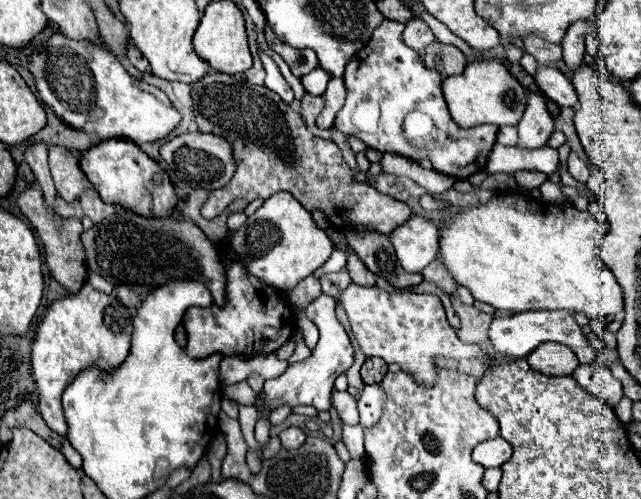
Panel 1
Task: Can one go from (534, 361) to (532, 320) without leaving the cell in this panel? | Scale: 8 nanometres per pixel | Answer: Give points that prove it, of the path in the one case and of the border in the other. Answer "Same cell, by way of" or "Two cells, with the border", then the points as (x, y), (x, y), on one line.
Two cells, with the border (526, 358), (538, 345), (545, 342), (556, 342), (572, 349), (578, 358), (579, 364)

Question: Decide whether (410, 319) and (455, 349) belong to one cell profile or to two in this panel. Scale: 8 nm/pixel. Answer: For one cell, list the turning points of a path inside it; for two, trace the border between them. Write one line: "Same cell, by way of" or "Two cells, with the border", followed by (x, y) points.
Same cell, by way of (419, 346)

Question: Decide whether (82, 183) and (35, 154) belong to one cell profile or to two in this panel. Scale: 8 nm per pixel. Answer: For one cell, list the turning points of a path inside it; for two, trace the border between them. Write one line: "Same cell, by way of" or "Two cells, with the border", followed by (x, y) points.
Two cells, with the border (49, 146), (49, 170), (57, 191), (57, 196)

